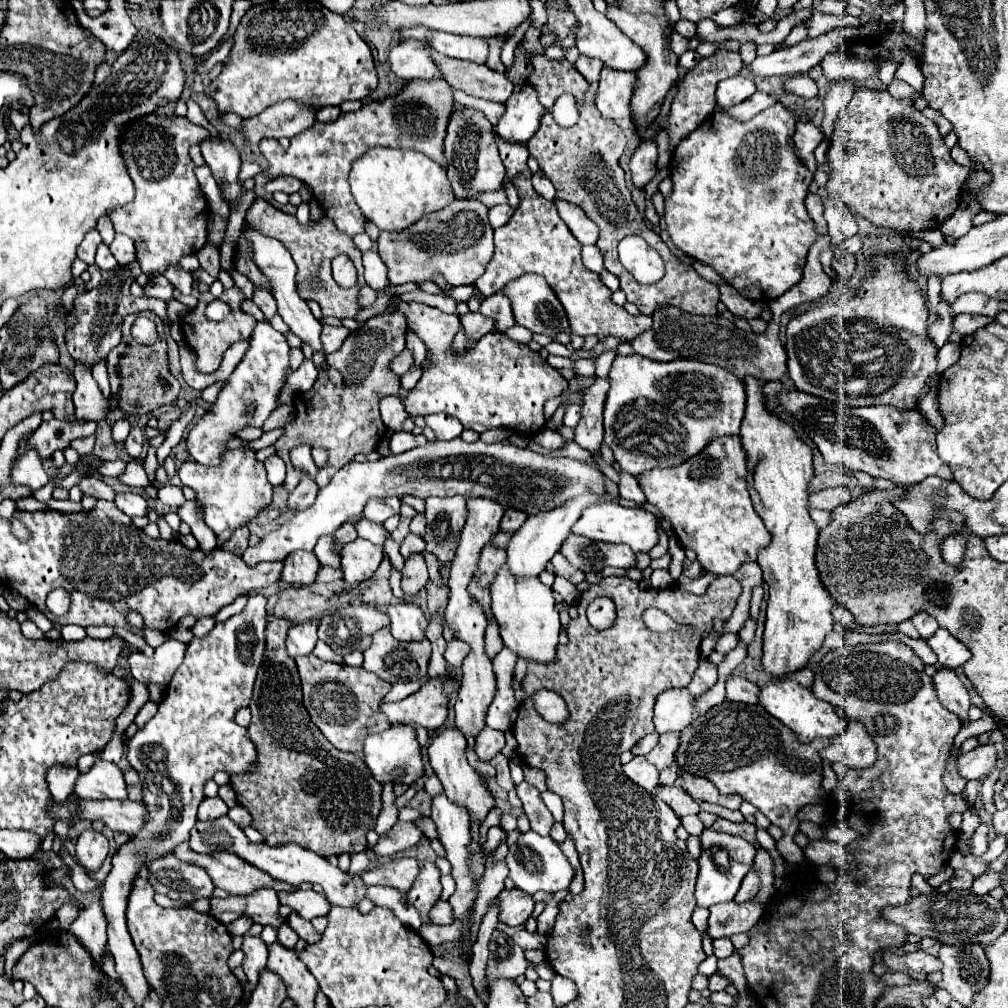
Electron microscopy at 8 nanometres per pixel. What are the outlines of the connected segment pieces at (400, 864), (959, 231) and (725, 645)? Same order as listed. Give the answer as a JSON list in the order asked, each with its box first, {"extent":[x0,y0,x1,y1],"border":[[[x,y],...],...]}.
[{"extent":[360,849,419,891],"border":[[[369,849],[369,869],[362,872],[360,880],[366,885],[385,885],[409,891],[419,873],[419,865],[415,859],[391,859],[387,863],[377,865],[377,857]]]},{"extent":[939,201,981,240],"border":[[[971,201],[968,208],[957,209],[955,213],[939,225],[939,230],[946,236],[955,240],[967,234],[972,228],[972,219],[977,211],[981,211],[981,205],[977,201]]]},{"extent":[714,633,737,655],"border":[[[725,633],[725,635],[717,641],[714,650],[721,651],[723,655],[727,655],[731,649],[735,649],[735,645],[737,645],[737,635],[733,635],[733,633]]]}]

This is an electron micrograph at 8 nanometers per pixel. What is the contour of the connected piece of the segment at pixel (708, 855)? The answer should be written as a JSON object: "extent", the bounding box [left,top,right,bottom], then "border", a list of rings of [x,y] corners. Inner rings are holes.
{"extent":[695,829,755,909],"border":[[[705,829],[701,833],[701,843],[703,843],[703,853],[699,857],[699,877],[697,877],[697,891],[695,891],[695,899],[697,905],[703,909],[709,909],[711,905],[717,903],[725,903],[731,901],[735,897],[735,893],[739,891],[739,885],[743,881],[743,877],[751,871],[753,859],[755,859],[755,849],[751,847],[749,841],[735,837],[735,835],[727,835],[727,833],[717,833],[713,829]],[[713,857],[729,857],[727,865],[717,865]]]}

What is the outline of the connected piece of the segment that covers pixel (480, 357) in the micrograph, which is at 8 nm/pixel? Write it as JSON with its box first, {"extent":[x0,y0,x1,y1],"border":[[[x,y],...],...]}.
{"extent":[395,299,569,435],"border":[[[395,299],[395,309],[401,311],[407,317],[407,325],[413,333],[417,333],[433,359],[433,367],[429,367],[423,377],[419,379],[419,383],[415,385],[415,389],[409,391],[409,395],[403,399],[403,407],[407,411],[409,417],[425,417],[431,413],[447,413],[457,417],[465,429],[483,433],[487,429],[511,429],[517,433],[525,433],[525,435],[533,435],[539,433],[545,425],[545,415],[543,415],[543,405],[547,399],[559,397],[569,383],[565,381],[565,377],[553,369],[537,351],[531,351],[527,345],[517,343],[513,339],[509,339],[505,333],[487,333],[473,351],[465,353],[465,355],[457,355],[451,351],[451,343],[453,337],[459,329],[459,317],[457,315],[449,315],[443,313],[435,307],[423,305],[423,303],[405,303],[401,299]]]}

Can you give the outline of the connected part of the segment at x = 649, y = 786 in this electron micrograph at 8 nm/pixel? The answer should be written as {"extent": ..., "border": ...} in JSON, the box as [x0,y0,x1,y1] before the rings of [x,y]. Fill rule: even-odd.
{"extent":[623,757,659,791],"border":[[[633,757],[627,765],[623,765],[623,773],[645,791],[653,791],[659,785],[659,773],[647,763],[645,757]]]}

